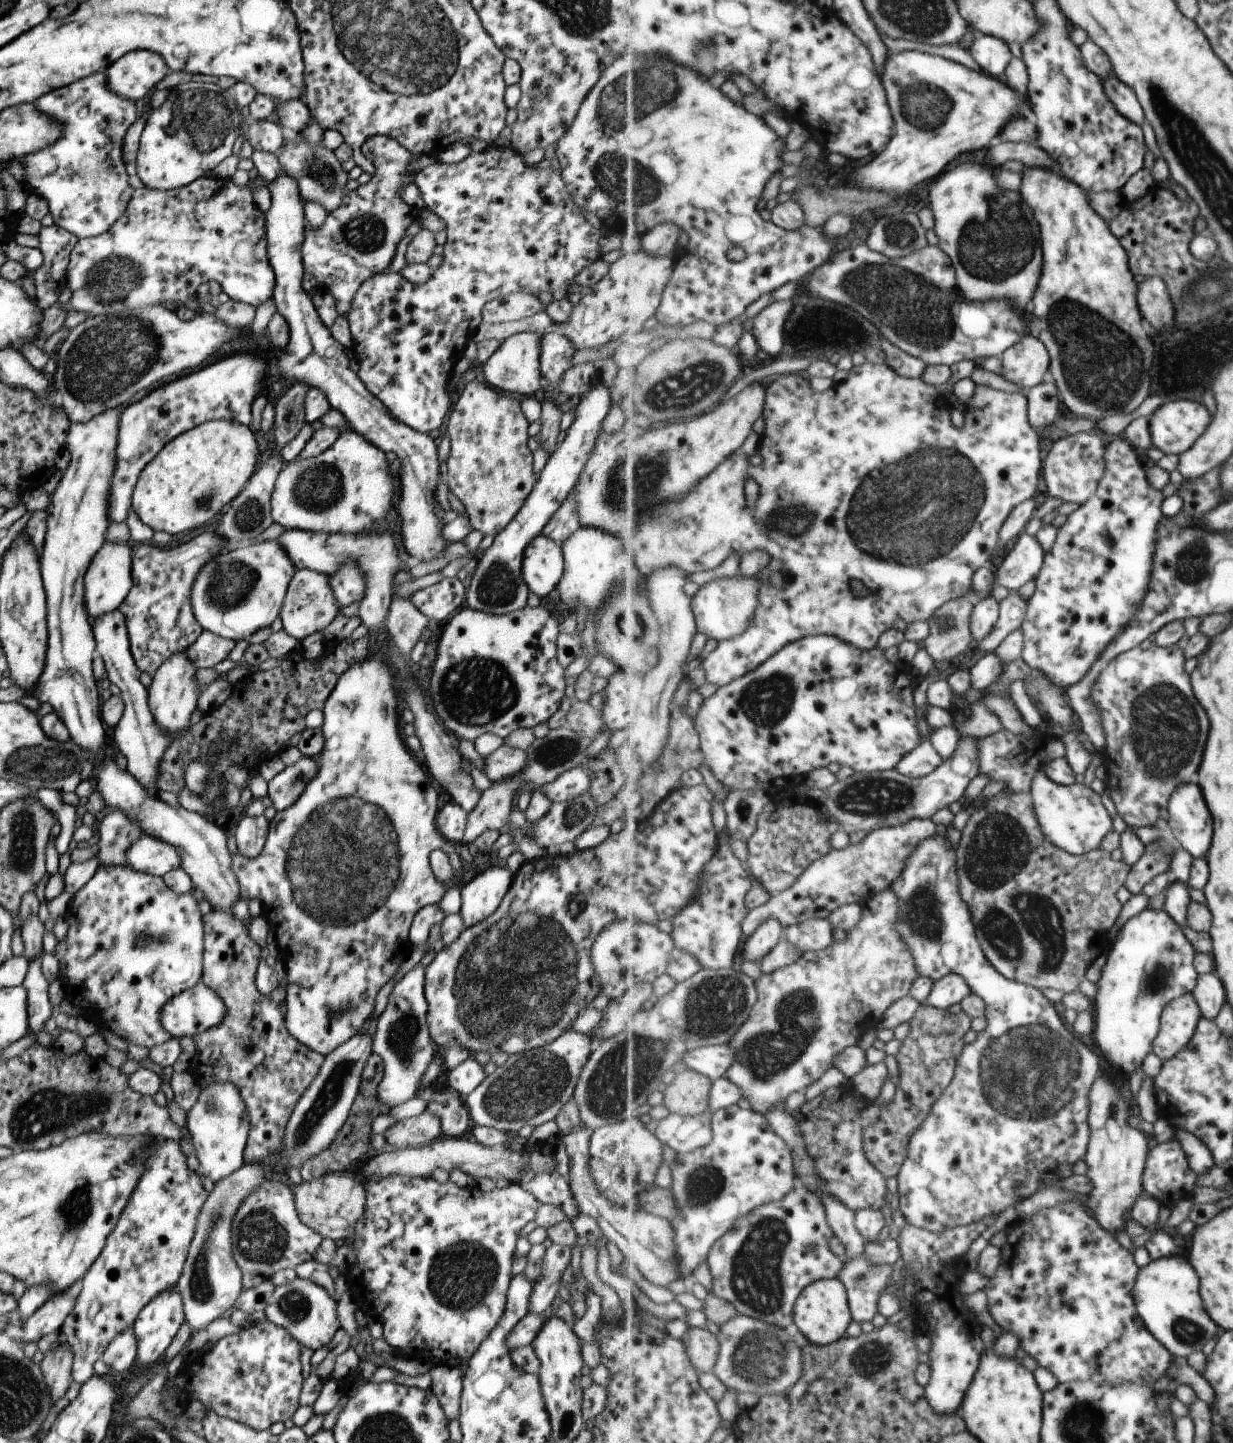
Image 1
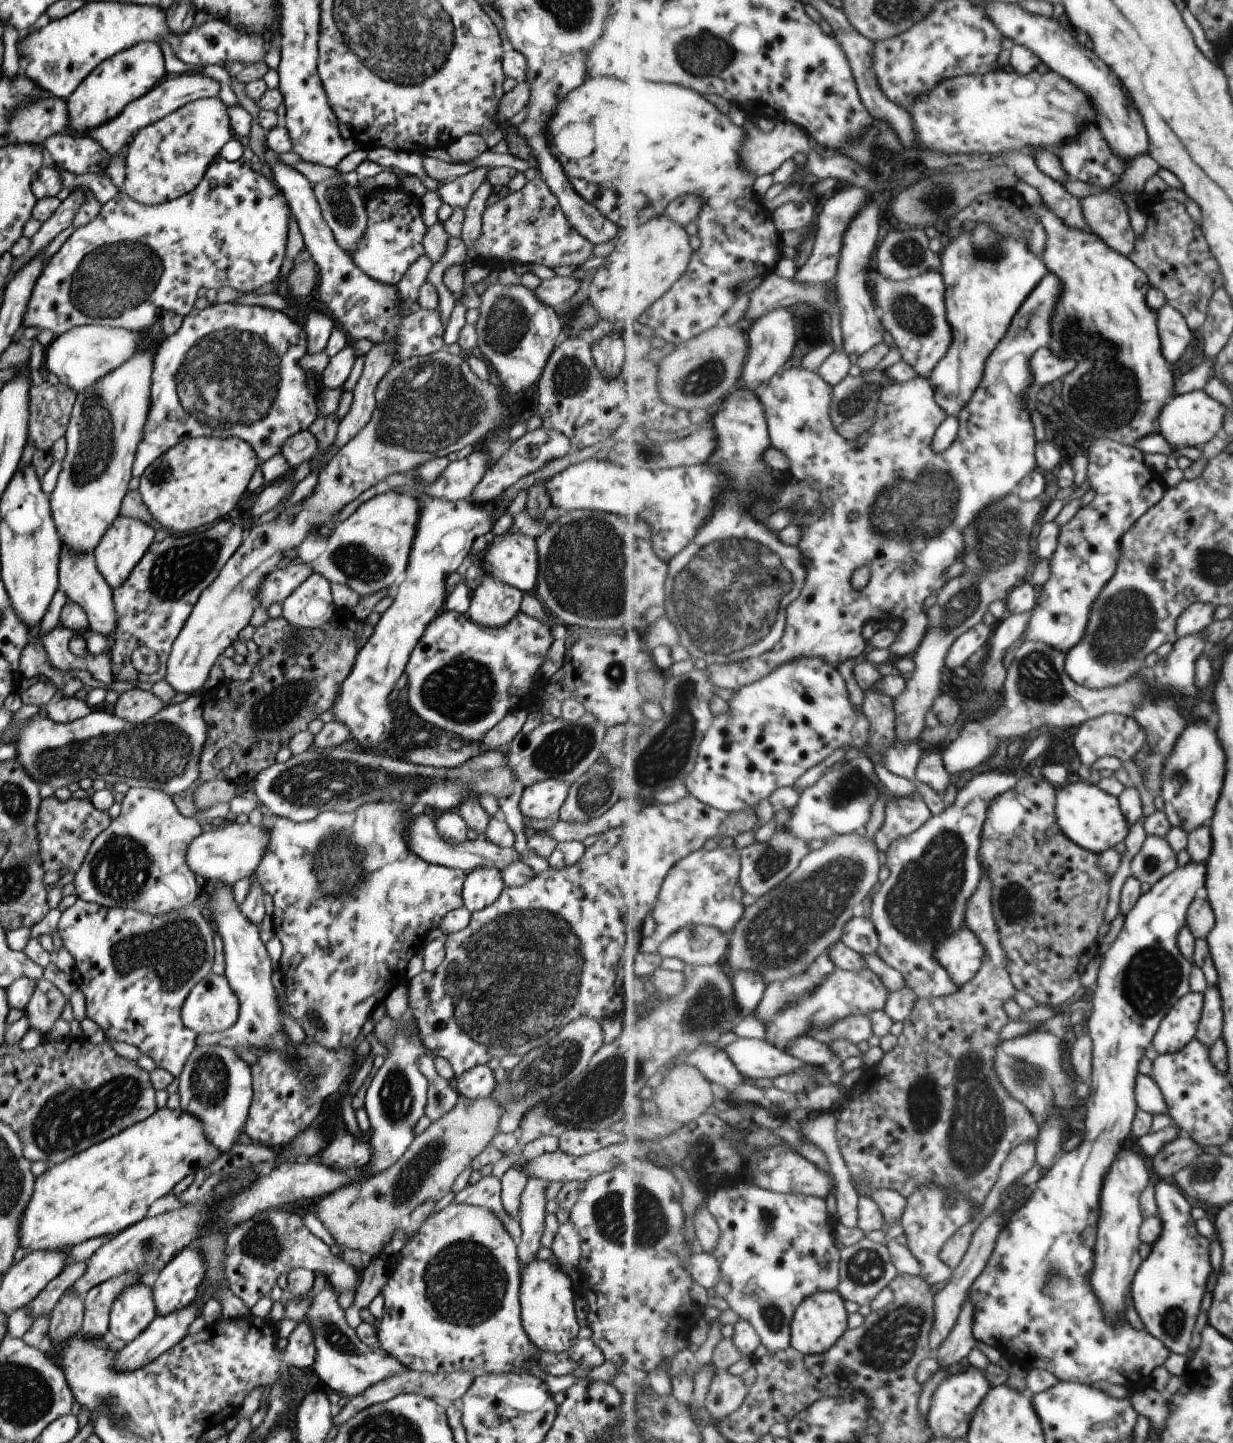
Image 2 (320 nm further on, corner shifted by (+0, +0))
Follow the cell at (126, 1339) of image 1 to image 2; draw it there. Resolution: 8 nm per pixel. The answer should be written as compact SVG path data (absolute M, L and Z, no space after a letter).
M140 1282L123 1290L109 1310L108 1337L128 1341L136 1338L156 1318L151 1288Z

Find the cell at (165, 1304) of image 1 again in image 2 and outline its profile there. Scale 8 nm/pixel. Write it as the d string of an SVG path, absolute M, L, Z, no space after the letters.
M195 1245L184 1247L159 1270L151 1286L156 1316L173 1314L189 1306L205 1276L205 1262Z

